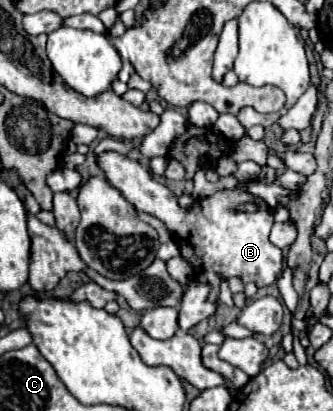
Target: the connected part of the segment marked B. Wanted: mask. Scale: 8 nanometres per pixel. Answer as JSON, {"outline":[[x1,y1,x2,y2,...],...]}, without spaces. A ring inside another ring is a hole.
{"outline":[[112,150,102,152,98,156,98,168,104,172,106,180,114,188,118,188,138,212,152,214,168,226,172,238,180,246,182,258,192,266,194,282,210,284,210,294,208,294,210,302,218,300,222,280,230,280,234,276,240,278,244,284,254,282,258,288,270,286,272,282,278,280,284,256,282,250,268,240,270,228,274,224,272,208,262,198,250,194,244,186,238,186,234,190,218,190,208,198,194,200,190,208,184,208,178,204,174,192,170,192,164,184,154,180,154,176,140,162,130,160,124,154],[248,202,256,204,258,210,256,212,238,210,238,206]]}

